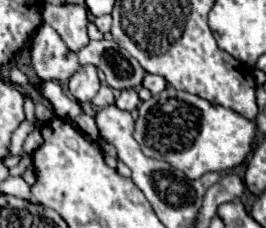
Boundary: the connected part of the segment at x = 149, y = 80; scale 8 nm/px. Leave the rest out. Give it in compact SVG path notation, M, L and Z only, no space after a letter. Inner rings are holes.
M146 74L144 76L144 82L142 82L142 86L146 86L152 94L158 94L160 90L164 90L164 86L166 86L166 80L162 78L162 76L154 76L154 74Z

